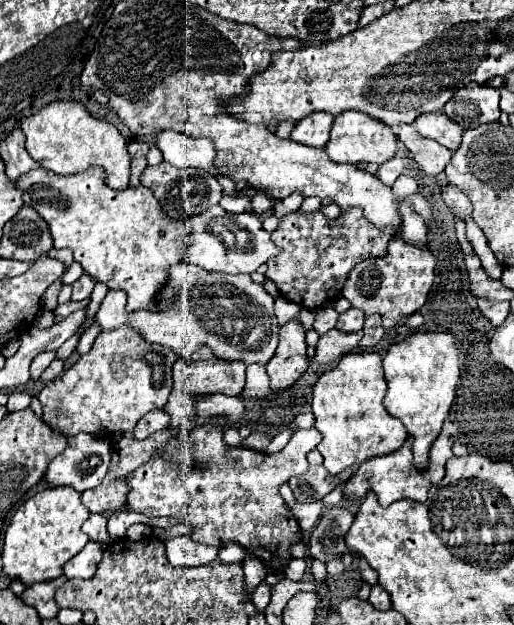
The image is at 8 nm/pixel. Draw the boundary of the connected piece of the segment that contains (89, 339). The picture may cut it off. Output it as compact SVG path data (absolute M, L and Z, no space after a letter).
M93 322L93 324L91 324L91 328L89 328L89 330L87 330L87 332L81 336L81 340L79 340L79 344L77 344L77 352L79 352L79 354L89 352L99 332L101 332L101 326L99 326L97 322Z

